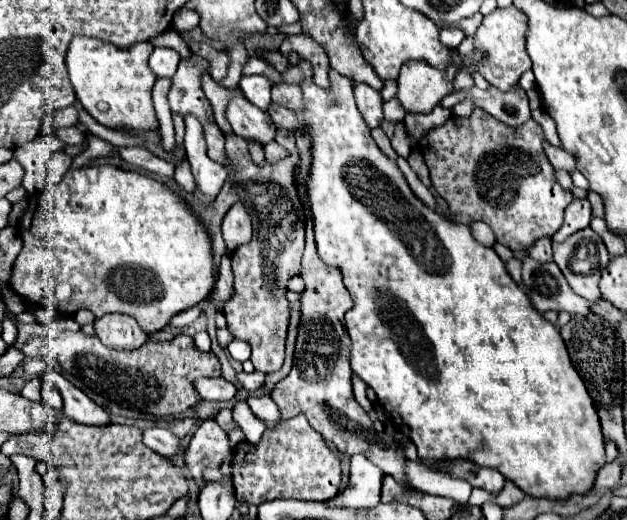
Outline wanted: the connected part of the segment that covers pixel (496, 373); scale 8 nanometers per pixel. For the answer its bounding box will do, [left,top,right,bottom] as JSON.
[297,60,605,500]

